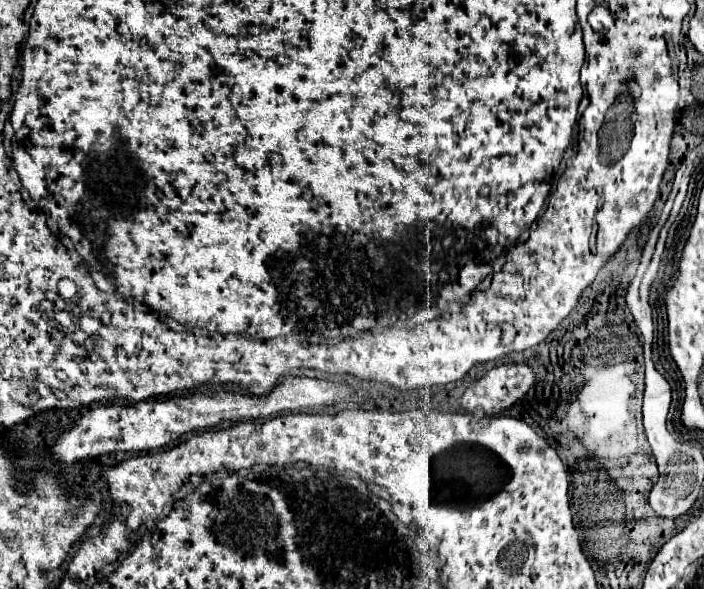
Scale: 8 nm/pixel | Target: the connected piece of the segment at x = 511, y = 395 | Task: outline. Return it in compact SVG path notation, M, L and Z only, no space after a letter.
M526 363L498 365L466 389L466 393L462 395L462 407L466 411L482 407L486 415L494 415L522 399L534 385L534 379L536 373Z

